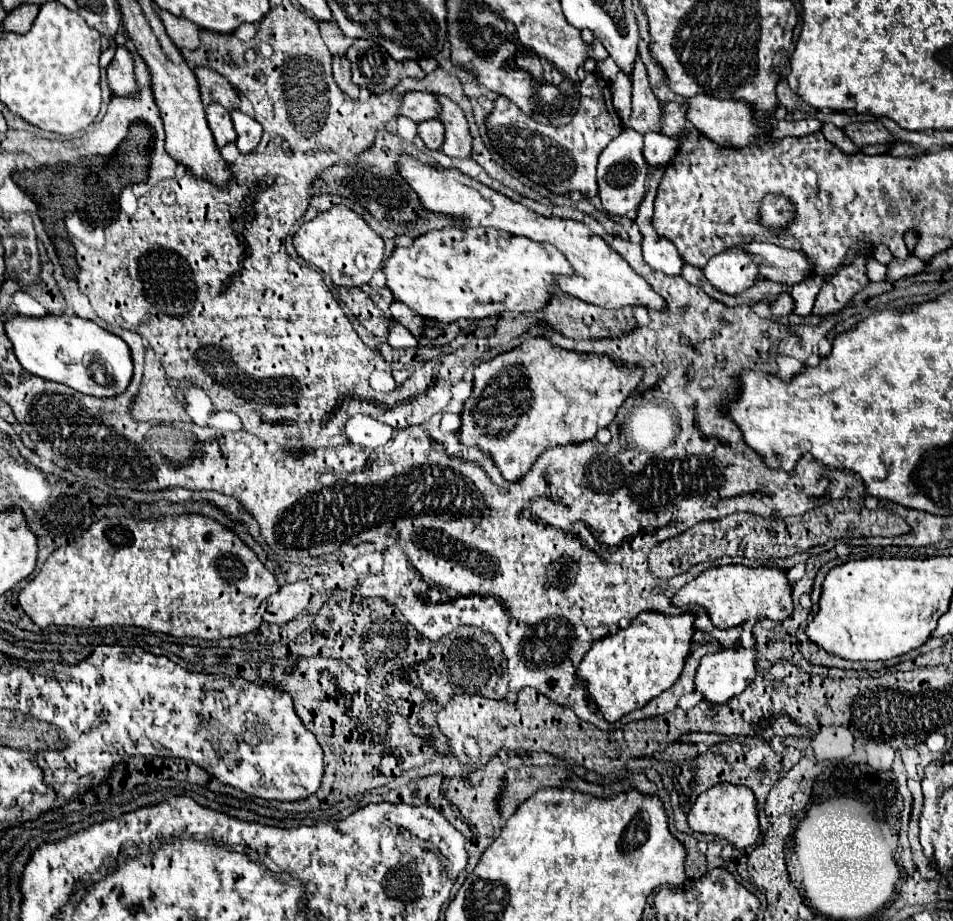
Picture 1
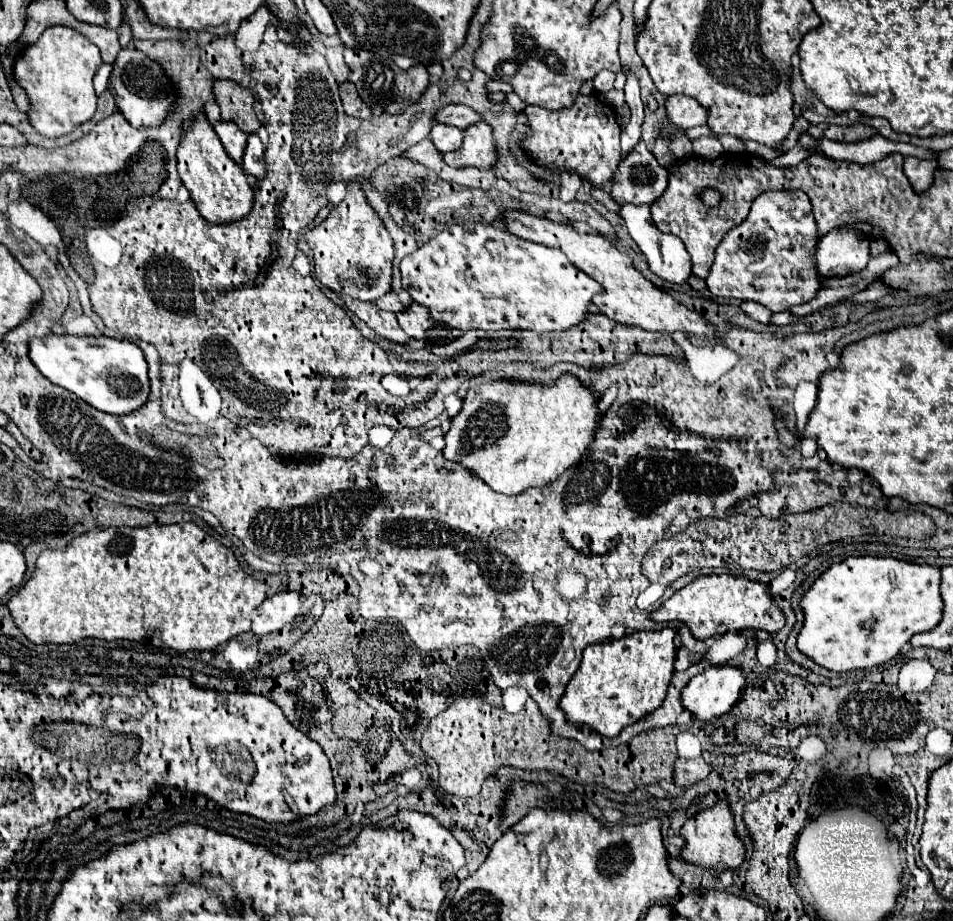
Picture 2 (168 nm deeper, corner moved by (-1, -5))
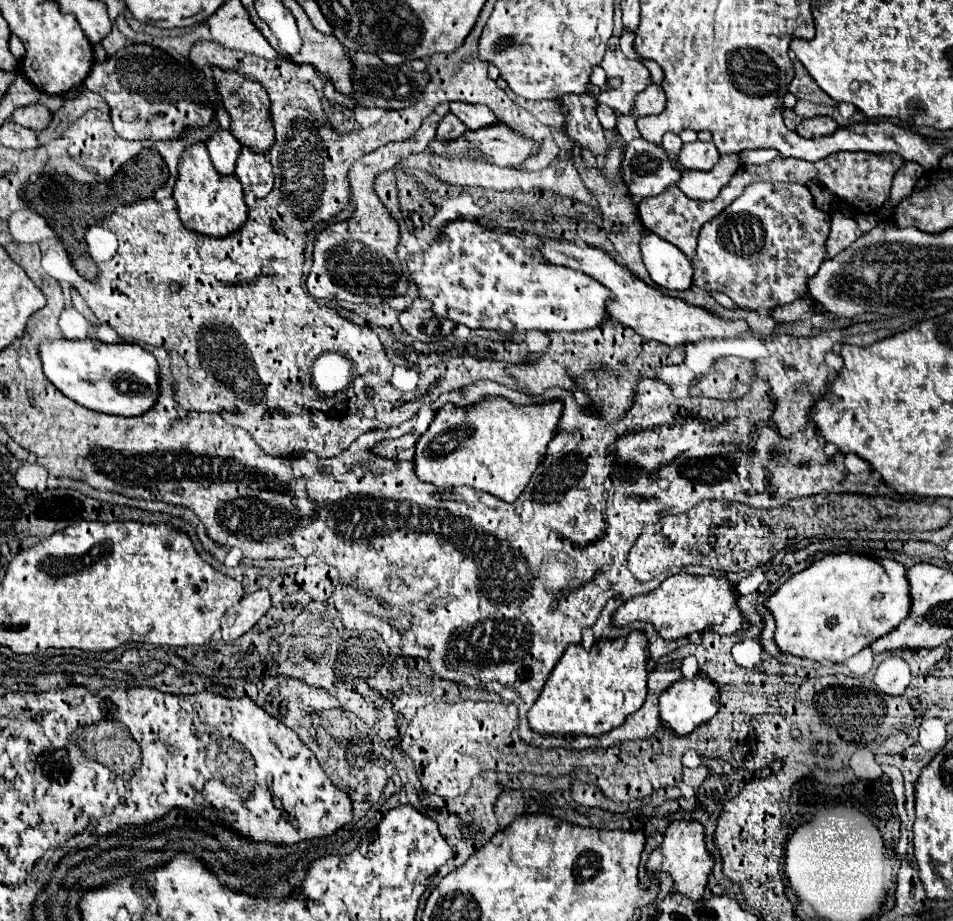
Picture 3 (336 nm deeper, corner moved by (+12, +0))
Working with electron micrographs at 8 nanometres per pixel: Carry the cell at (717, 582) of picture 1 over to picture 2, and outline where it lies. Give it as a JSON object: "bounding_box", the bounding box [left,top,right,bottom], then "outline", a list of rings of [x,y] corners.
{"bounding_box":[651,575,785,639],"outline":[[[733,575],[697,577],[681,591],[677,591],[671,599],[667,599],[657,611],[653,611],[651,619],[655,619],[657,623],[683,621],[689,625],[693,637],[697,639],[707,639],[723,635],[727,631],[743,629],[761,629],[775,633],[785,625],[785,613],[777,607],[765,583]]]}

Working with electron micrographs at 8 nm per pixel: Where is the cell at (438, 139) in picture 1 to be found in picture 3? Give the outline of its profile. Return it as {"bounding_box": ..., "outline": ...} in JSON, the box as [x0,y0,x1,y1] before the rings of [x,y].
{"bounding_box":[436,112,468,142],"outline":[[[448,112],[448,114],[442,118],[442,122],[440,122],[438,130],[436,130],[436,136],[438,136],[438,140],[446,142],[446,140],[454,140],[454,138],[462,136],[466,130],[468,130],[468,128],[462,124],[462,120],[458,120],[458,116],[454,116],[454,114]]]}

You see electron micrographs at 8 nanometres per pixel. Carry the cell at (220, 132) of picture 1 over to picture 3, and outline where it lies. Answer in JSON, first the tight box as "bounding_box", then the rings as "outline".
{"bounding_box":[206,130,242,174],"outline":[[[226,130],[214,132],[206,144],[210,160],[220,174],[234,174],[234,164],[242,152],[242,144]]]}

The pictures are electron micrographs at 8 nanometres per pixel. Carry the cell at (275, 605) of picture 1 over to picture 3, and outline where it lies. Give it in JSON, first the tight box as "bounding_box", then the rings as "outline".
{"bounding_box":[222,590,270,642],"outline":[[[258,590],[242,596],[242,600],[234,606],[230,618],[222,624],[222,640],[232,642],[246,634],[268,610],[270,610],[270,594],[266,590]]]}

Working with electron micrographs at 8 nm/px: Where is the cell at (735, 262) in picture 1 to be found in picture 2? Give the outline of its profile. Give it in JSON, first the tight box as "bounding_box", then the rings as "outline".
{"bounding_box":[705,191,821,313],"outline":[[[801,191],[761,193],[749,211],[749,217],[731,229],[715,251],[715,261],[705,279],[715,297],[735,297],[759,301],[773,313],[787,311],[791,305],[807,303],[815,297],[821,277],[813,269],[813,251],[817,245],[817,227],[809,197]]]}

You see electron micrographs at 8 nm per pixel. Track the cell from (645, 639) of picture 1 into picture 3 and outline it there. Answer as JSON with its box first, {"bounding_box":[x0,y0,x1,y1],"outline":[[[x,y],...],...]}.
{"bounding_box":[528,632,646,736],"outline":[[[632,632],[616,640],[596,640],[590,648],[568,646],[528,712],[530,730],[542,736],[600,736],[618,728],[646,700],[646,634]]]}

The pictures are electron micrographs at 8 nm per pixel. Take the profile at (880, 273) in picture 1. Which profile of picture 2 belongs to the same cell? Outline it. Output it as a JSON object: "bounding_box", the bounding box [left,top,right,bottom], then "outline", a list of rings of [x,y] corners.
{"bounding_box":[815,231,869,277],"outline":[[[831,231],[815,249],[815,269],[821,277],[845,277],[861,273],[869,263],[869,239],[857,231]]]}

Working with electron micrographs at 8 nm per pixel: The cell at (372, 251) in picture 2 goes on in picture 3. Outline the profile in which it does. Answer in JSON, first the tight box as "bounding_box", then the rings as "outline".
{"bounding_box":[306,114,444,304],"outline":[[[430,114],[422,126],[420,132],[414,134],[414,138],[406,142],[394,142],[378,148],[376,152],[360,158],[354,162],[350,170],[350,188],[352,198],[356,202],[356,214],[354,218],[346,222],[336,222],[324,228],[314,246],[314,266],[306,280],[308,292],[318,300],[348,300],[348,302],[366,302],[366,304],[382,304],[388,298],[404,296],[410,284],[410,274],[402,268],[396,246],[400,240],[400,228],[398,222],[392,218],[388,208],[380,202],[380,198],[374,192],[374,178],[380,172],[386,172],[388,168],[394,168],[400,160],[404,160],[410,152],[422,152],[426,150],[428,142],[434,140],[436,128],[444,114]]]}

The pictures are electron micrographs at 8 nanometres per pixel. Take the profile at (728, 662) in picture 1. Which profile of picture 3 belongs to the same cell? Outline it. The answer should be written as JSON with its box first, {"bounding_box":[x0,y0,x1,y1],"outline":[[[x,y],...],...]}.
{"bounding_box":[660,674,718,736],"outline":[[[696,674],[692,680],[678,680],[670,688],[666,688],[660,696],[660,720],[678,736],[690,734],[700,724],[706,724],[718,712],[718,688],[716,684],[704,676]]]}

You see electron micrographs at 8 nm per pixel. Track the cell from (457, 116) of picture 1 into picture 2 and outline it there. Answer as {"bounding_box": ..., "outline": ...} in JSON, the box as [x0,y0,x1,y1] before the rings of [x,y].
{"bounding_box":[443,121,497,169],"outline":[[[479,121],[479,125],[469,125],[465,129],[465,143],[457,151],[445,153],[443,159],[451,167],[491,169],[497,159],[491,127],[483,121]]]}

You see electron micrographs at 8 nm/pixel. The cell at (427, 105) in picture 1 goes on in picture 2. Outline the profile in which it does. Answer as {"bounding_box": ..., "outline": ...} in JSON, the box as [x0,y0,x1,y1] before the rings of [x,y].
{"bounding_box":[435,105,481,129],"outline":[[[445,105],[443,109],[439,109],[439,113],[435,113],[435,123],[443,123],[443,125],[453,125],[457,129],[465,129],[471,123],[479,121],[481,117],[465,107],[465,105]]]}

